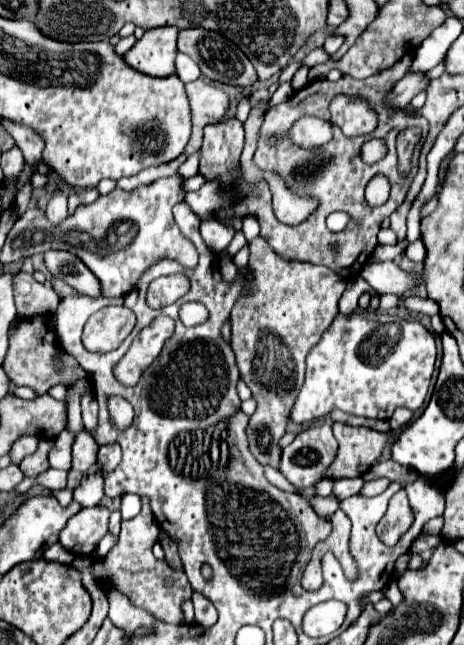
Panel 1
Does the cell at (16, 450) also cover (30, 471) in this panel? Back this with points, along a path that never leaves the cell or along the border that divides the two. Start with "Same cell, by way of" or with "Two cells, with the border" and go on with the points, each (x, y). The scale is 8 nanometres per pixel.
Two cells, with the border (19, 466), (21, 464), (21, 461), (23, 461), (25, 457), (28, 457), (30, 454), (33, 454), (35, 451), (37, 451), (41, 440)

